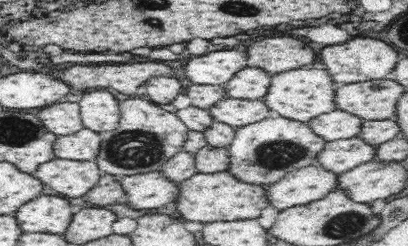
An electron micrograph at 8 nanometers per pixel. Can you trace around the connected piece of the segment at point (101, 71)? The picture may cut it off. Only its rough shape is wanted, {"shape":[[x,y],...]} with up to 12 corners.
{"shape":[[164,61],[72,64],[59,77],[74,90],[114,88],[135,96]]}

